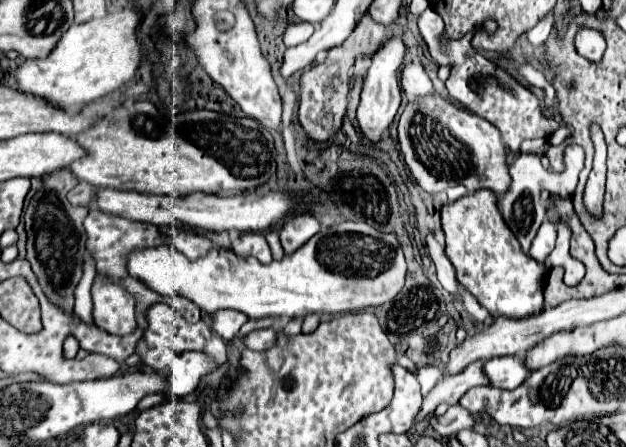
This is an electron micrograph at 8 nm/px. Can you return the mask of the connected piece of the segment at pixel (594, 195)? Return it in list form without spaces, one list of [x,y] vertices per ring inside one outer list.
[[[592,123],[590,126],[591,139],[595,145],[594,159],[589,183],[585,185],[583,203],[591,217],[601,217],[603,211],[603,195],[605,195],[607,145],[601,128]]]

